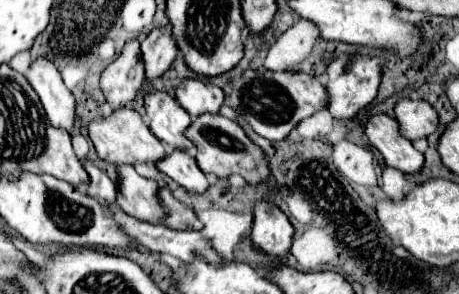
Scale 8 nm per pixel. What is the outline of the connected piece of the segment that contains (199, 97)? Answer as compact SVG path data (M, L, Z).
M190 78L176 90L176 100L192 118L198 118L198 114L218 114L224 104L224 92L210 82Z

